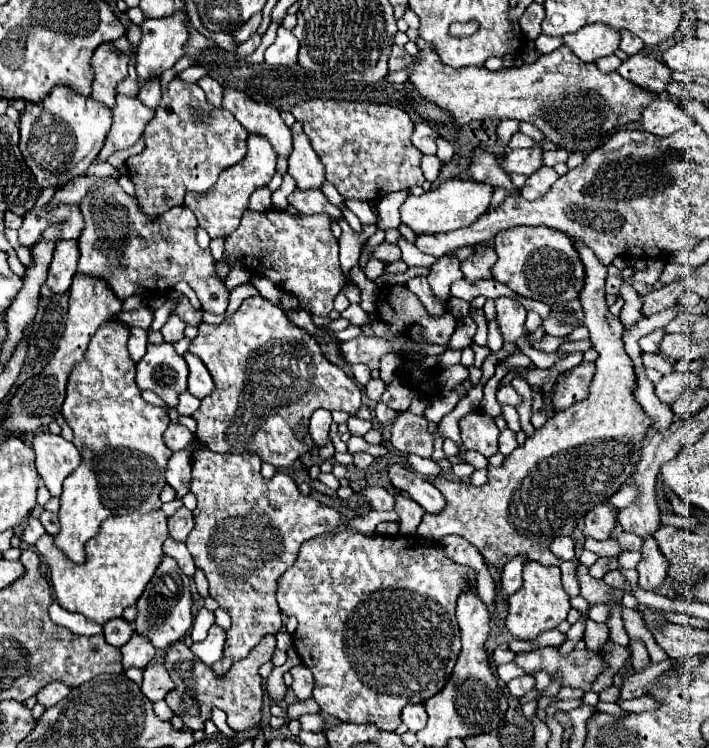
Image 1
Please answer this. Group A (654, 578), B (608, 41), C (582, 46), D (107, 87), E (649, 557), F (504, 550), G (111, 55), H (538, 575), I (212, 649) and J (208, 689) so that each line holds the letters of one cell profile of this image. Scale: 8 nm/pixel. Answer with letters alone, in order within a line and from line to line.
A E
B C
D G
F
H
I
J

